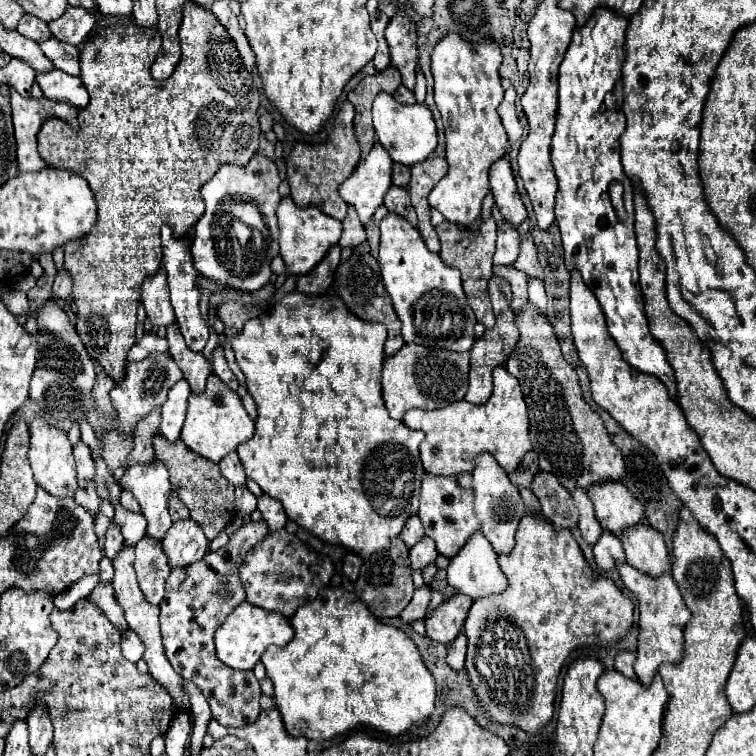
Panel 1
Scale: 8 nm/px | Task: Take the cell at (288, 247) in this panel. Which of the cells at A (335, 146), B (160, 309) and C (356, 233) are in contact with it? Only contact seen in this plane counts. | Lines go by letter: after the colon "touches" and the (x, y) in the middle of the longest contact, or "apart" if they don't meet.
A: touches (315, 207)
B: apart
C: touches (341, 232)

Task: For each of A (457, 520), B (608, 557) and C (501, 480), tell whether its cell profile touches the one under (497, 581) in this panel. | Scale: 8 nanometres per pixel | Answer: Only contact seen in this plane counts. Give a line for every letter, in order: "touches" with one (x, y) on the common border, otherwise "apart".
A: touches (464, 543)
B: apart
C: touches (489, 542)

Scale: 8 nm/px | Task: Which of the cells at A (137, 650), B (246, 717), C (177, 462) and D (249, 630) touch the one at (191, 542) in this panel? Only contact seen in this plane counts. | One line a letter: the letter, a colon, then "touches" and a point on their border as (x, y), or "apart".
A: apart
B: touches (191, 564)
C: touches (201, 528)
D: apart

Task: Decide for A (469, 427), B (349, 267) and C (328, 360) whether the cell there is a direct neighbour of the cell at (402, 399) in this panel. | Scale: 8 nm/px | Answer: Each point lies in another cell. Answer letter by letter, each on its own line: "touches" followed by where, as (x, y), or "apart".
A: touches (431, 409)
B: touches (397, 352)
C: touches (382, 395)

